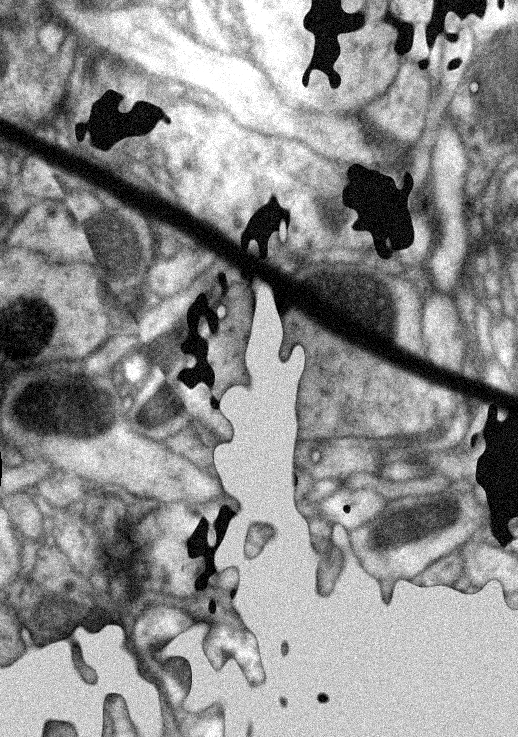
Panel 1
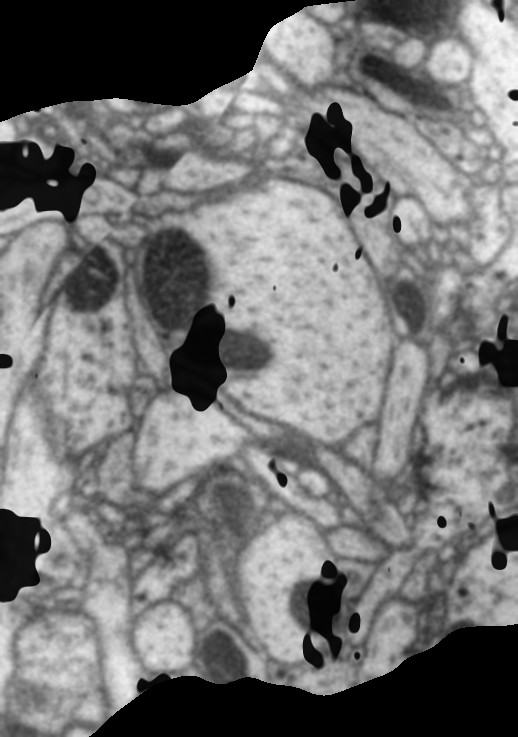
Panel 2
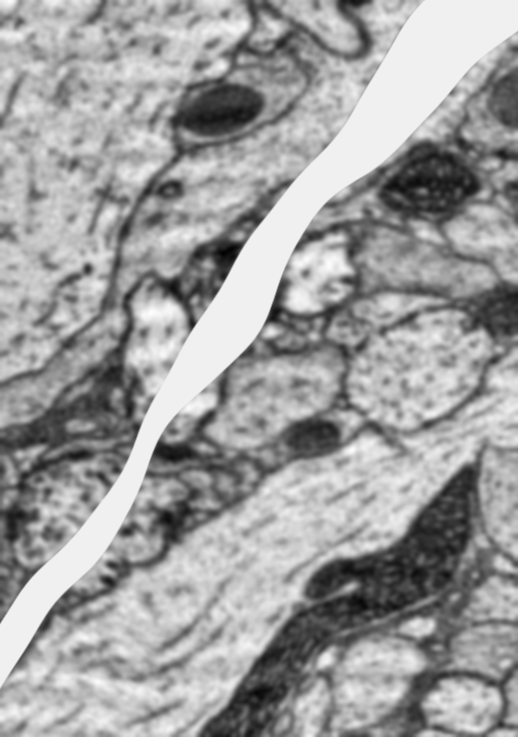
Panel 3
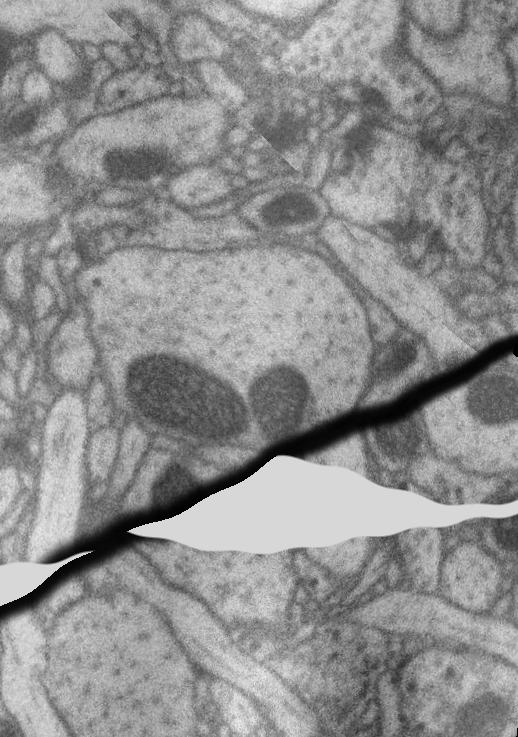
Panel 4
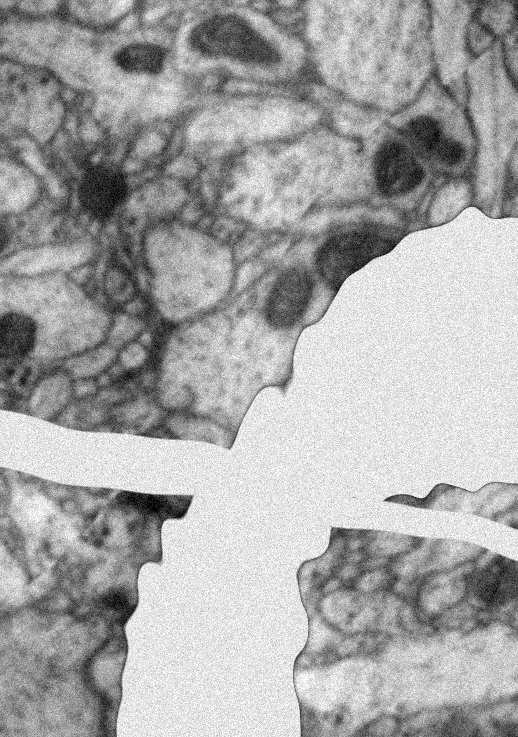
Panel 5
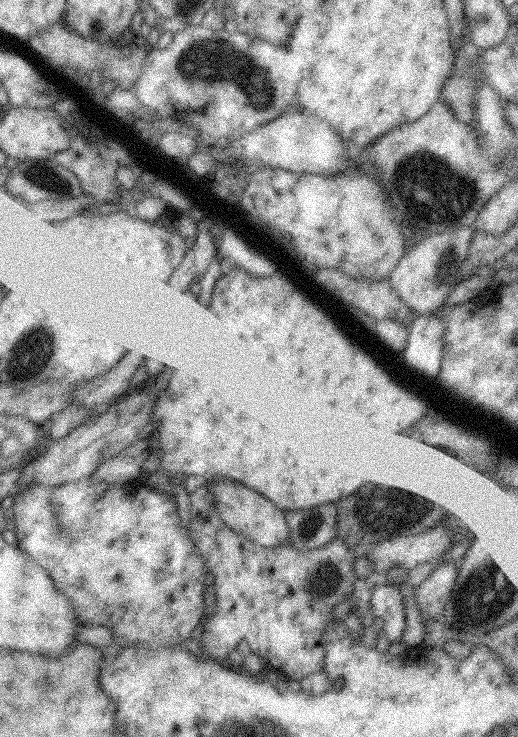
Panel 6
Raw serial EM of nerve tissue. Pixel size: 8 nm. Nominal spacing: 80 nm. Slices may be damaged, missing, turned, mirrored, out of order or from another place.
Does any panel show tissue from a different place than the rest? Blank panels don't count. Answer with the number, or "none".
3

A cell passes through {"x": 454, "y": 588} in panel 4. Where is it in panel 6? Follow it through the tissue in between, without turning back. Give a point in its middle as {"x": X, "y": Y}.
{"x": 29, "y": 135}

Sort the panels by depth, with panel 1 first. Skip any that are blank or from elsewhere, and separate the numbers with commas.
1, 4, 2, 5, 6

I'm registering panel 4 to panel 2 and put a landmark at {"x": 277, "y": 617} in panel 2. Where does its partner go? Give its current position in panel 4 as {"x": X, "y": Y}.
{"x": 488, "y": 439}

